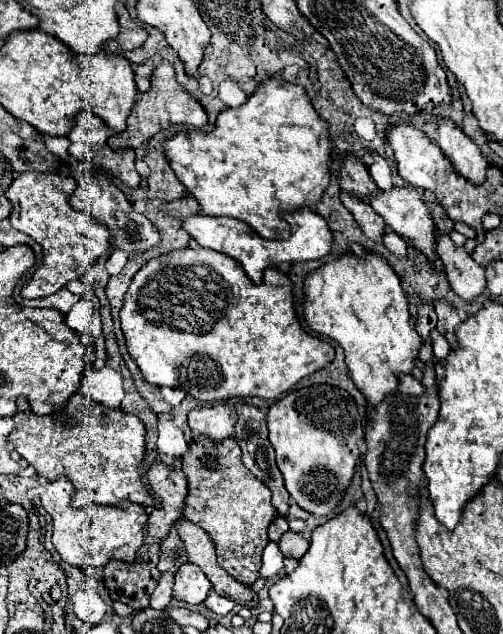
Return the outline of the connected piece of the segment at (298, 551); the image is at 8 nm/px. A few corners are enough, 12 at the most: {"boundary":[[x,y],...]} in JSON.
{"boundary":[[287,530],[277,544],[285,556],[299,560],[309,542],[301,532]]}

